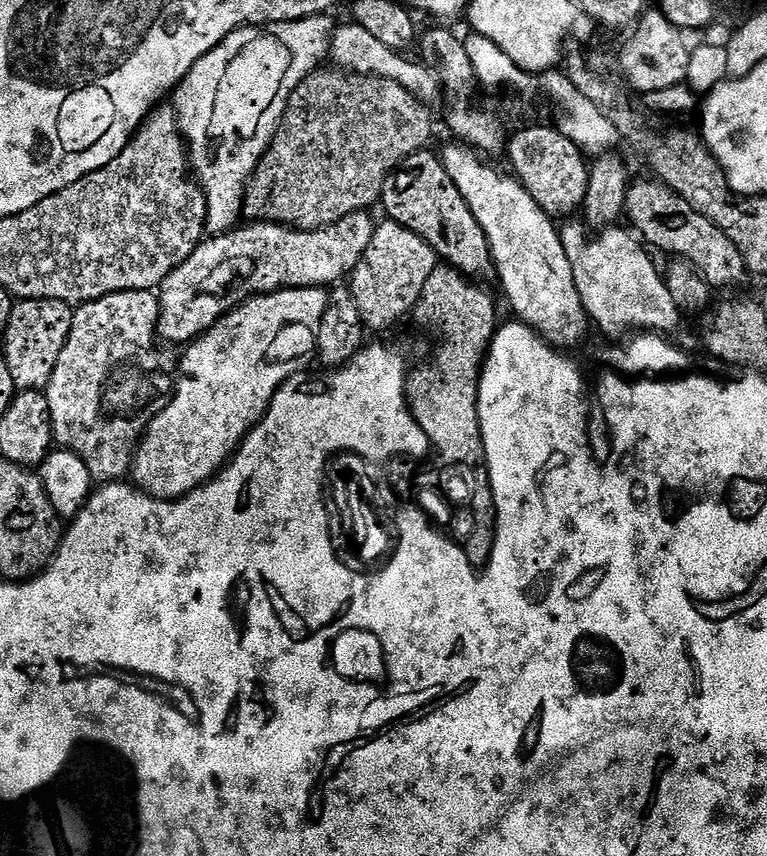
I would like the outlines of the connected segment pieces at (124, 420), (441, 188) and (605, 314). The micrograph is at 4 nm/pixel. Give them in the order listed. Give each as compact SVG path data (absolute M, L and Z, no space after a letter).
M152 290L115 292L75 309L72 329L66 338L66 346L62 346L62 354L58 354L58 366L54 366L46 395L53 441L61 449L80 456L97 485L120 482L129 475L145 430L158 414L162 414L162 410L166 410L174 395L173 377L148 372L148 351L152 348L152 339L157 339L159 322L160 302Z
M432 150L415 152L388 177L384 184L383 208L387 219L418 234L447 267L469 278L493 271L492 251L482 226L478 226L450 174L446 174L443 159L437 153L435 156Z
M569 221L570 224L561 229L561 240L574 270L579 300L595 329L597 326L612 338L632 328L672 336L680 324L682 312L641 241L629 229L615 226L599 233L596 241L589 244L590 236L585 225L574 221Z

